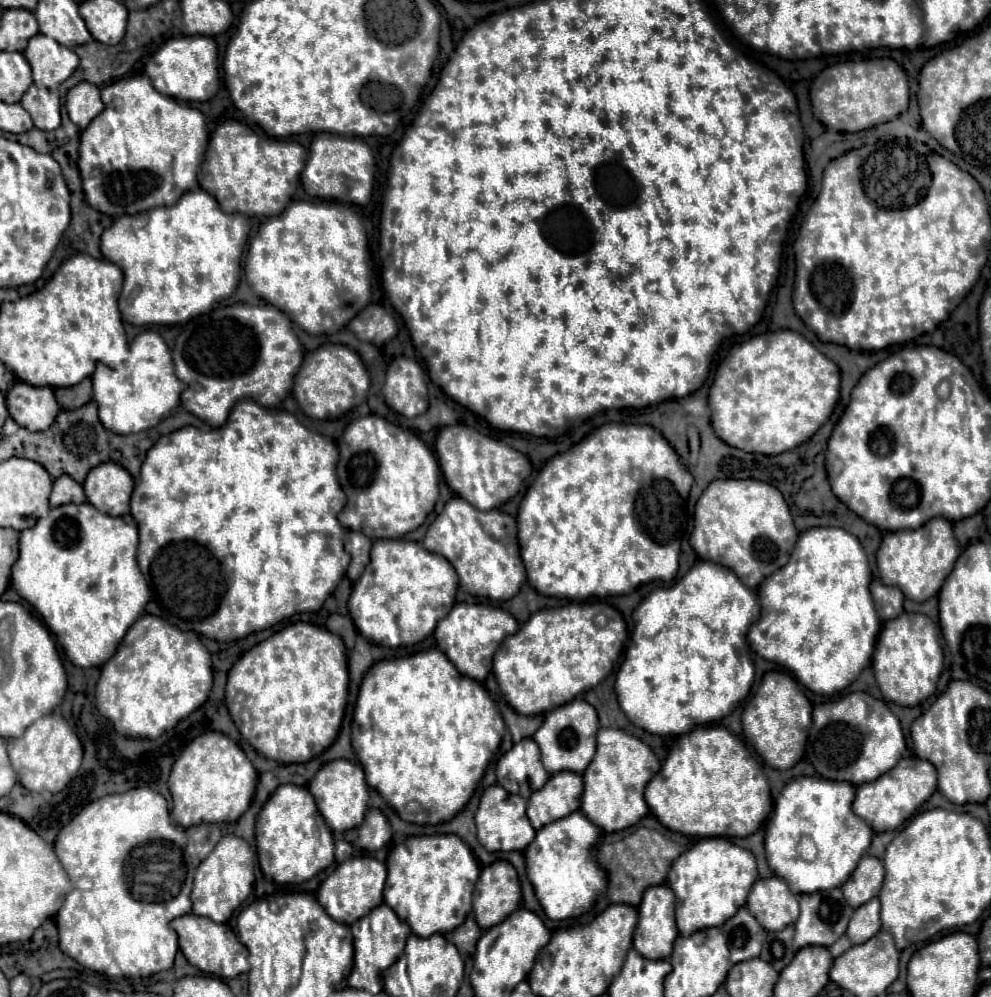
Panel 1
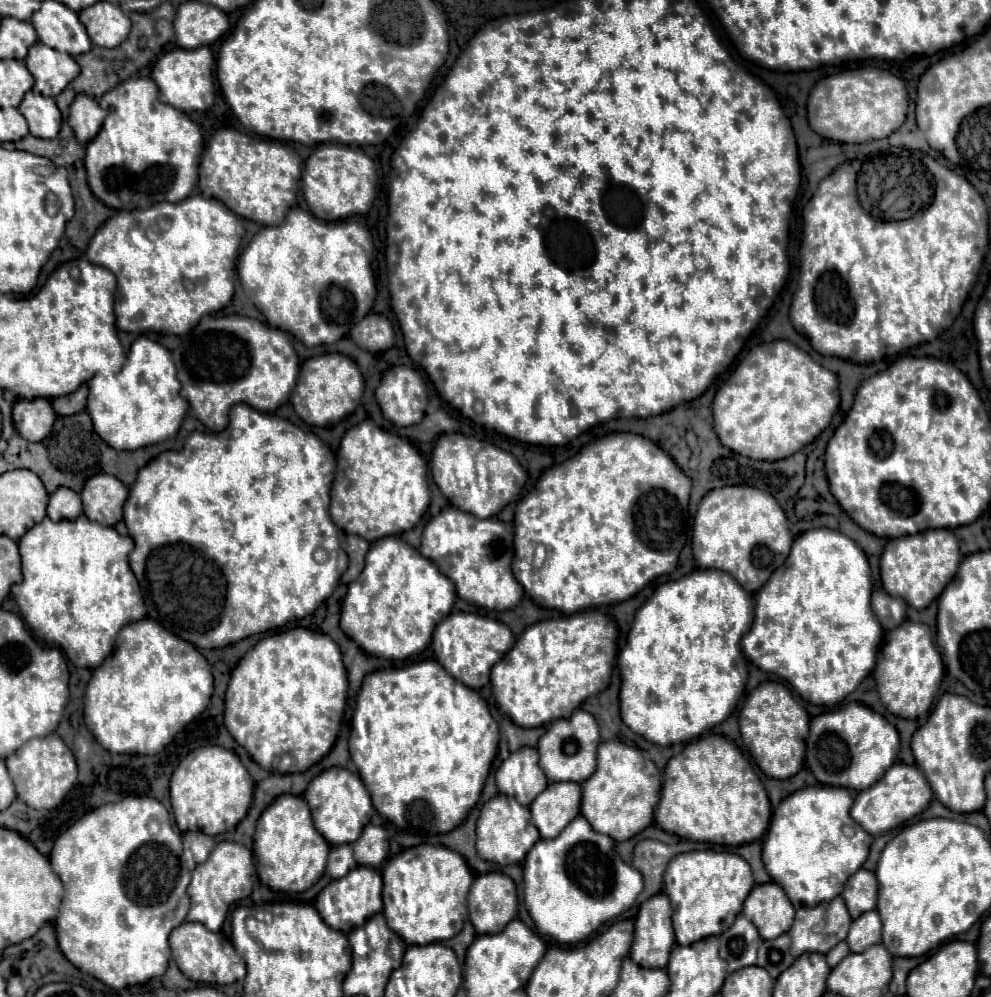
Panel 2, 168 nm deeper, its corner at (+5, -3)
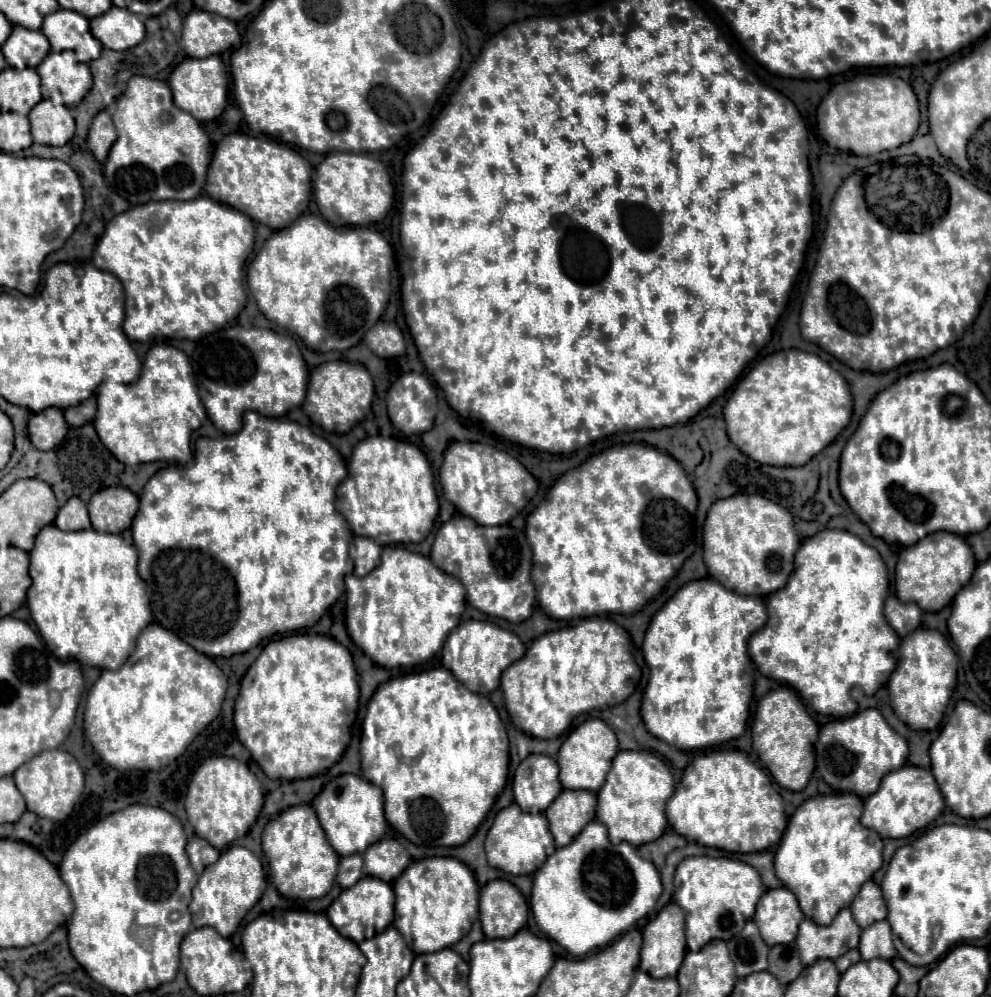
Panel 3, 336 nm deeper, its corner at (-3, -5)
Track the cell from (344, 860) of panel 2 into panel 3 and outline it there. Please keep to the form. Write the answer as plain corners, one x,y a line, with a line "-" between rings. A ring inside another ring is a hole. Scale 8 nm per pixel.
356,853
356,855
348,855
348,857
342,857
340,859
340,867
338,867
338,875
336,875
336,881
340,883
340,887
352,887
360,877
362,877
362,855

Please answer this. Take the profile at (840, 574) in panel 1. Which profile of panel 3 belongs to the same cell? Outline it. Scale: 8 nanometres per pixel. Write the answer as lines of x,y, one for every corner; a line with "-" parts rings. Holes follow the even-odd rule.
824,529
802,541
788,583
766,599
768,623
748,641
750,657
762,675
788,683
814,711
848,717
858,709
852,695
854,689
874,695
888,681
892,667
896,667
894,653
900,637
888,627
882,615
886,593
888,573
878,551
844,529

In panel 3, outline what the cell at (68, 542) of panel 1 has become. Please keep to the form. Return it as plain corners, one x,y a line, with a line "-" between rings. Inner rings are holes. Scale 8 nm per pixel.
46,525
30,551
30,577
32,587
28,589
28,609
32,621
38,627
40,637
58,659
76,659
88,667
116,669
136,643
136,635
152,623
152,609
144,579
136,571
138,551
128,545
120,535
100,533
96,529
62,531
56,525

